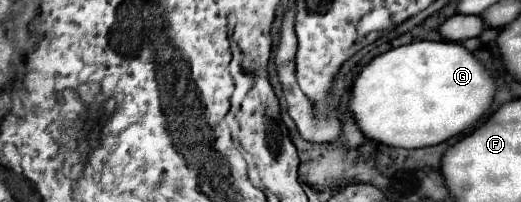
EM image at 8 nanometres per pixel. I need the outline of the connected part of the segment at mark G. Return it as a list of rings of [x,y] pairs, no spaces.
[[[419,41],[371,59],[355,77],[349,111],[361,133],[389,147],[417,149],[439,145],[483,119],[495,85],[483,65],[451,41]]]

